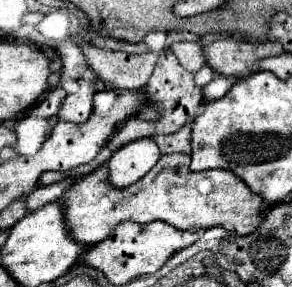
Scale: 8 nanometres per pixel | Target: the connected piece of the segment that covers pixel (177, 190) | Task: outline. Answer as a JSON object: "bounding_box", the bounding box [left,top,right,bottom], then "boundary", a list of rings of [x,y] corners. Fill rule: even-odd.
{"bounding_box":[60,153,264,245],"boundary":[[[184,153],[162,155],[150,169],[148,177],[142,177],[128,189],[112,189],[106,181],[106,165],[98,167],[92,175],[82,177],[68,187],[60,203],[64,207],[64,223],[70,237],[82,245],[96,245],[108,237],[108,233],[120,221],[168,221],[182,231],[198,231],[210,227],[222,227],[236,235],[250,235],[260,229],[264,221],[264,199],[250,191],[250,187],[226,169],[210,169],[192,173],[188,169],[190,157]]]}

